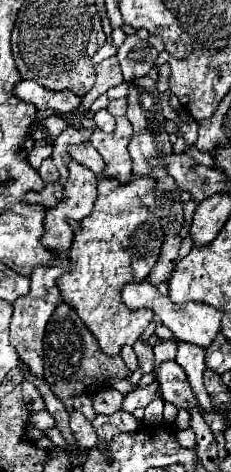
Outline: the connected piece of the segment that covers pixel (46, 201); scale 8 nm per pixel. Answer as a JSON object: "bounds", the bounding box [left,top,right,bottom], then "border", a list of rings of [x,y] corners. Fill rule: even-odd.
{"bounds":[25,184,65,208],"border":[[[47,184],[41,192],[29,190],[25,198],[27,198],[27,202],[33,202],[33,204],[41,204],[41,206],[51,208],[51,206],[55,206],[63,196],[65,196],[65,194],[63,194],[63,188],[61,188],[59,184]],[[55,194],[57,194],[57,198],[55,198]]]}

